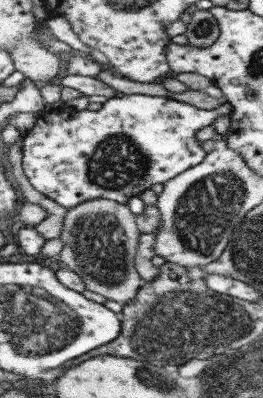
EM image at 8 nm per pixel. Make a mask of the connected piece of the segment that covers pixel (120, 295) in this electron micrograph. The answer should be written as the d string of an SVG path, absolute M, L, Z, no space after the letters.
M96 199L69 209L66 229L60 237L65 246L58 259L84 279L88 290L101 293L109 300L129 304L149 282L137 267L143 234L138 221L128 205L110 199Z

